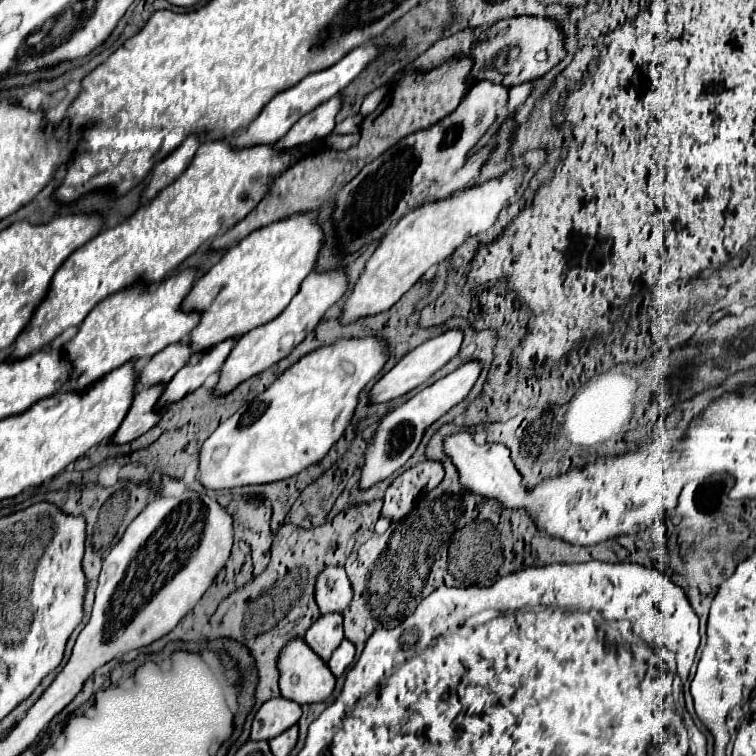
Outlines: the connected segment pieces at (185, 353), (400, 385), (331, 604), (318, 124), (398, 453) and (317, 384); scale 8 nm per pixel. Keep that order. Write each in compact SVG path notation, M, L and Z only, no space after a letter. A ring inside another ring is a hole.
M178 341L176 345L168 345L168 349L162 349L154 357L144 361L140 365L138 383L140 385L156 385L156 383L168 383L180 367L184 367L192 357L192 351L188 349L186 341Z
M454 327L454 329L450 329L450 331L442 333L442 335L436 335L434 339L424 341L422 345L418 345L416 349L412 349L392 371L388 371L384 377L380 377L380 379L376 381L376 385L374 385L372 391L370 391L370 401L374 401L374 403L384 403L384 401L390 401L390 399L394 399L394 397L398 397L398 395L404 395L404 393L412 391L412 389L418 387L418 385L422 385L422 383L424 383L430 375L434 375L442 365L446 365L452 357L458 355L462 341L464 341L464 333L462 333L458 327Z
M326 567L316 579L316 603L322 613L342 613L352 601L352 585L344 567Z
M334 95L326 103L318 105L314 111L304 115L294 127L278 141L282 149L292 149L312 141L320 141L330 135L336 125L336 113L342 109L342 95Z
M470 359L464 365L460 365L458 369L454 369L452 373L448 373L446 377L442 377L436 383L418 391L412 399L408 399L404 405L396 407L392 413L388 413L382 419L382 423L378 425L376 435L372 439L372 445L368 445L368 449L366 449L360 487L366 489L366 487L386 479L388 475L392 475L396 469L400 469L412 457L412 453L416 451L426 427L432 425L436 419L440 419L450 407L458 405L470 393L470 389L476 383L480 371L482 371L482 361Z
M350 337L322 345L288 367L266 391L226 419L202 445L200 481L206 489L272 483L324 459L350 427L362 389L388 363L384 337Z

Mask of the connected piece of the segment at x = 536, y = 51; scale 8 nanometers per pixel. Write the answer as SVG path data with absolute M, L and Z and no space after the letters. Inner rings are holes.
M508 17L504 21L496 21L492 29L486 29L484 35L476 37L472 29L464 29L464 33L454 33L452 37L442 37L438 39L426 53L422 53L416 61L408 65L408 69L432 69L446 59L454 55L472 55L474 67L468 75L468 83L474 85L482 79L494 81L494 83L504 83L506 87L514 87L518 83L542 77L548 73L558 61L566 57L566 47L564 47L566 33L562 27L552 17Z

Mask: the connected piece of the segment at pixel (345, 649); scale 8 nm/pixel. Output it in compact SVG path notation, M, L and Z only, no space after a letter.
M344 639L344 641L340 643L340 647L332 653L330 661L328 661L330 671L332 671L336 677L340 677L340 675L346 671L346 667L354 661L354 655L356 655L356 647L354 647L348 639Z

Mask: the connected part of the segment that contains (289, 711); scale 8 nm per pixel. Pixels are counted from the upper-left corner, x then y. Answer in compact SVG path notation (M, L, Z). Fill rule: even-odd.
M284 697L270 699L258 709L254 723L252 723L250 739L252 741L272 739L272 737L284 733L286 729L290 729L292 725L296 725L300 715L302 715L302 711L300 711L298 703L284 699Z

